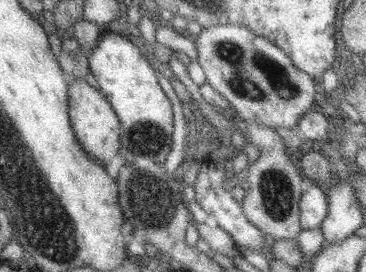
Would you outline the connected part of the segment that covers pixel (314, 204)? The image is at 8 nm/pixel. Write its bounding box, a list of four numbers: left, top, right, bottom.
[301,185,330,230]

